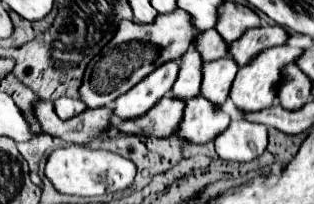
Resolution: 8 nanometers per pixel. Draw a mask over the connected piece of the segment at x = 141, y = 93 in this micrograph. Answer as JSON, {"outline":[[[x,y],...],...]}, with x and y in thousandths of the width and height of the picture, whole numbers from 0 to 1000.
{"outline":[[[557,299],[513,319],[475,377],[462,377],[462,397],[443,397],[411,456],[385,466],[360,525],[360,554],[385,593],[449,574],[449,554],[468,554],[525,456],[545,446],[551,397],[564,397],[564,348],[570,309]]]}

